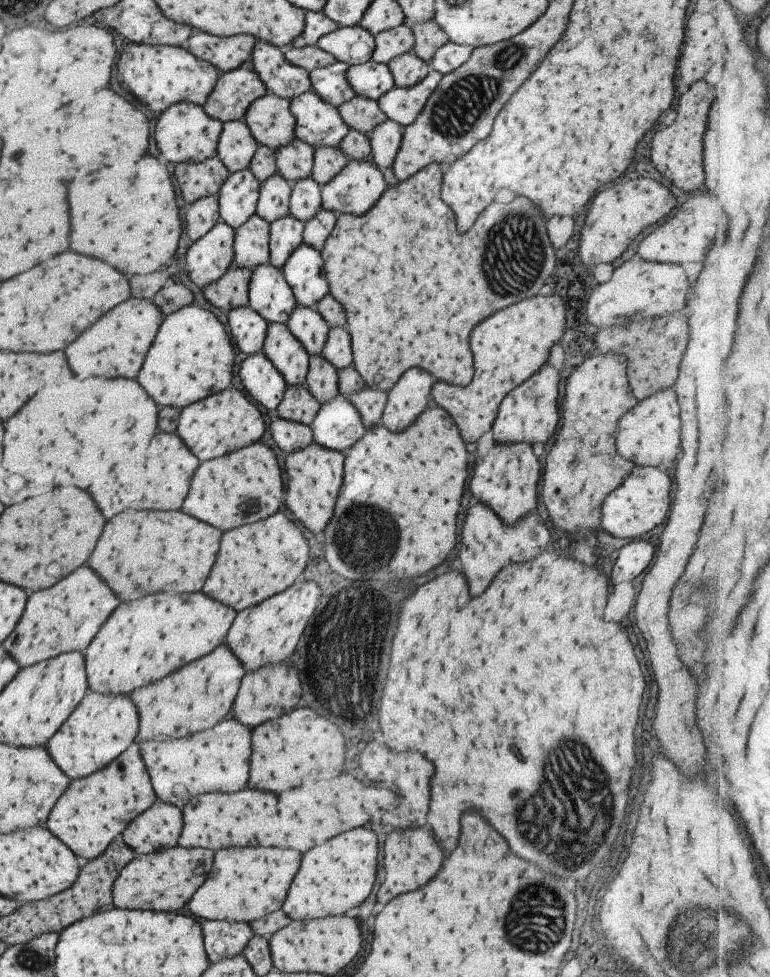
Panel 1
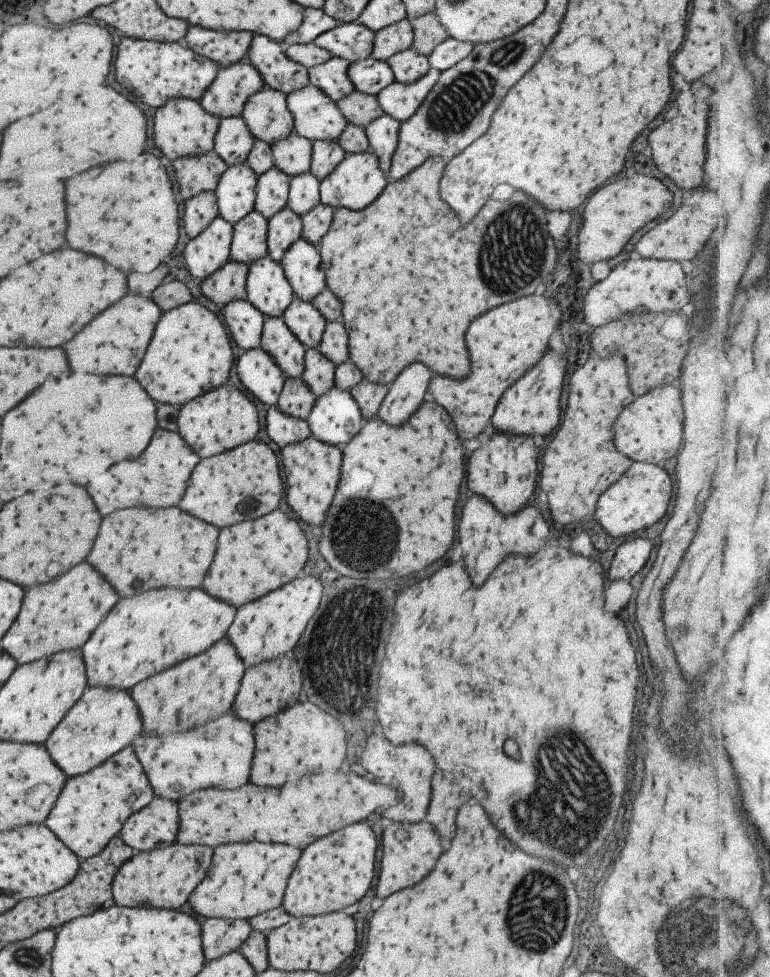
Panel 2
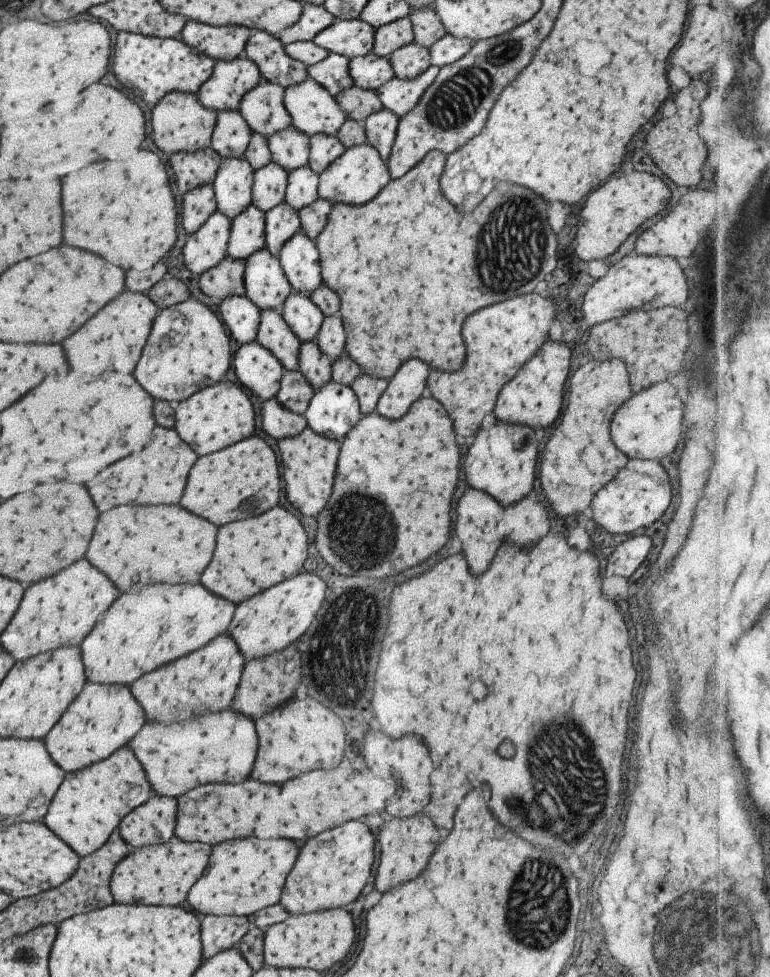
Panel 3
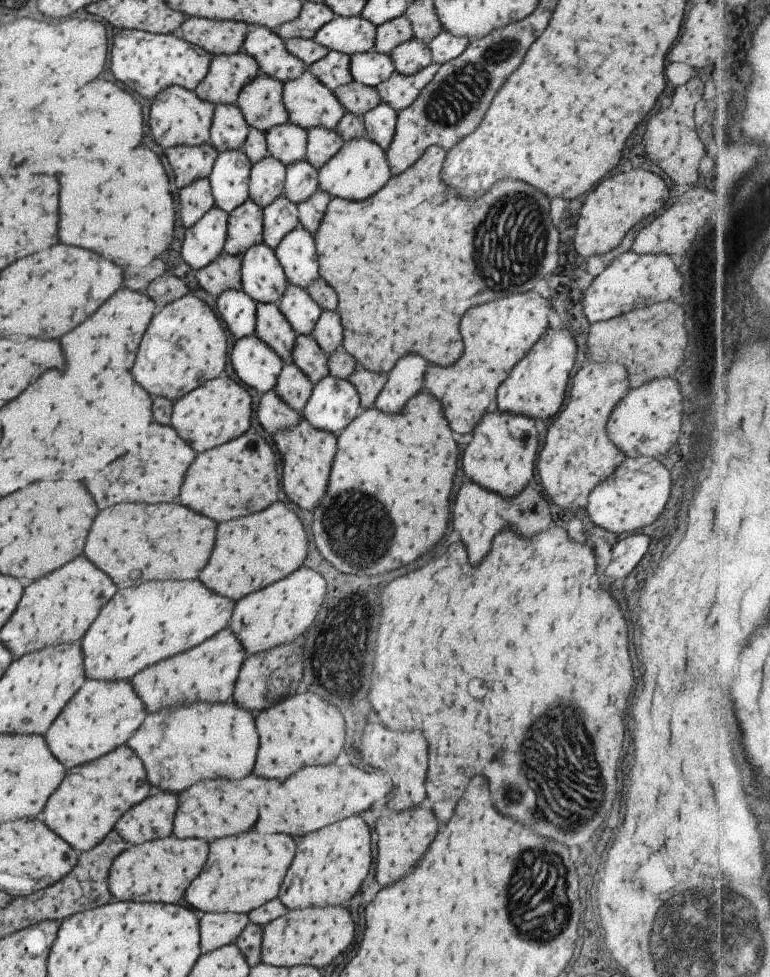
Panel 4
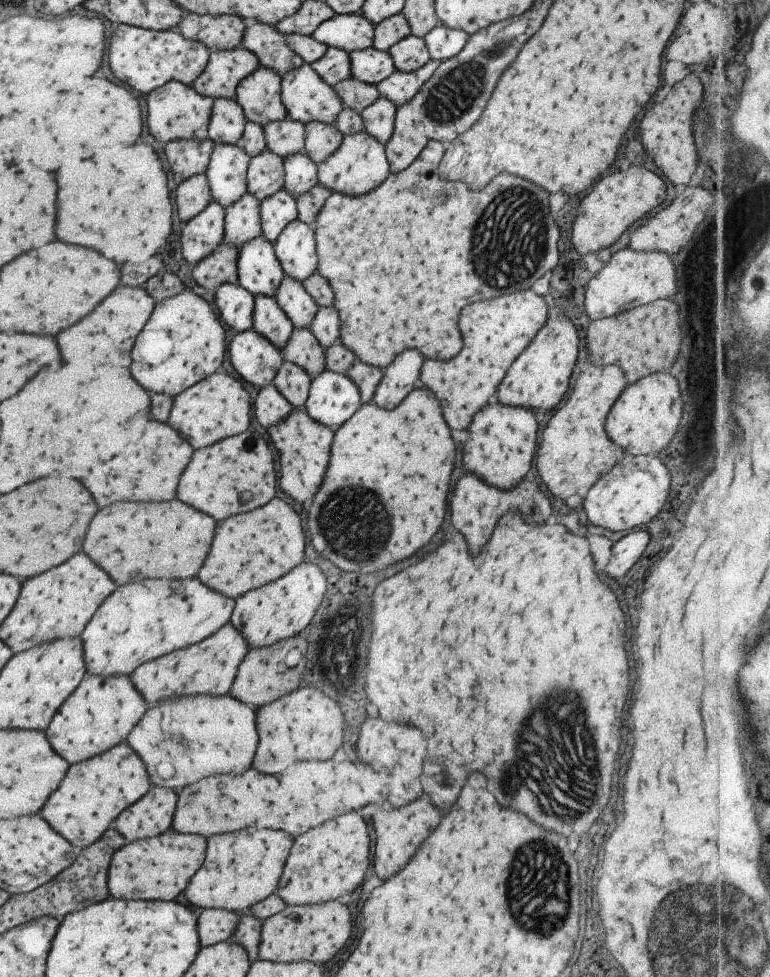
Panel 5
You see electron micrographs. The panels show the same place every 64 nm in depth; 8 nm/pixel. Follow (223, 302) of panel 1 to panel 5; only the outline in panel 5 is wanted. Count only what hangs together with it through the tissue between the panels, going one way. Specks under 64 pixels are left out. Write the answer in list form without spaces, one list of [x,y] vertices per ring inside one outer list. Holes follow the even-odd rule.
[[[221,243],[201,262],[190,266],[189,273],[207,292],[214,293],[221,284],[237,285],[237,253],[236,246]]]

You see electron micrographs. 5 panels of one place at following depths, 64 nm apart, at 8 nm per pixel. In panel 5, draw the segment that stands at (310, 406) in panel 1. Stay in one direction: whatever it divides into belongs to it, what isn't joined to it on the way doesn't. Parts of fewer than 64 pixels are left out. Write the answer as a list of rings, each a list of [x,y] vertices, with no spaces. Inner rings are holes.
[[[283,361],[272,385],[281,393],[292,408],[303,408],[307,400],[310,378],[304,370],[289,361]]]

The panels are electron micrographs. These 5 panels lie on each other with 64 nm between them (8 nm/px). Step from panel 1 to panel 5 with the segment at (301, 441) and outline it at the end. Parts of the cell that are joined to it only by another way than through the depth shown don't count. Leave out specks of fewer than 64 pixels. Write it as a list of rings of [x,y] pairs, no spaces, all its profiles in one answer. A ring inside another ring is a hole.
[[[272,384],[260,388],[253,402],[253,414],[263,428],[285,420],[291,414],[291,409],[292,406]]]

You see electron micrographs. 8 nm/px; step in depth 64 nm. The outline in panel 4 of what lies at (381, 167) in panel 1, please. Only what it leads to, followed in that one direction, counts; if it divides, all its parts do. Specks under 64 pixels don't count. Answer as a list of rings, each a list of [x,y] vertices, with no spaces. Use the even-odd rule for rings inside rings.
[[[380,102],[373,110],[365,112],[361,117],[365,138],[377,144],[383,152],[389,148],[389,143],[393,138],[396,116],[397,113],[389,104]]]

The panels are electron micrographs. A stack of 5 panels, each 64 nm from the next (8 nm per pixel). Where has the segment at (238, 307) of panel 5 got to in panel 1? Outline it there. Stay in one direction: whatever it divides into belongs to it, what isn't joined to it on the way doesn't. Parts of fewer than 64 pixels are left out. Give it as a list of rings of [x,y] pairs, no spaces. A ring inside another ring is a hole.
[[[248,306],[233,308],[226,316],[231,338],[239,352],[247,356],[262,352],[268,322]]]

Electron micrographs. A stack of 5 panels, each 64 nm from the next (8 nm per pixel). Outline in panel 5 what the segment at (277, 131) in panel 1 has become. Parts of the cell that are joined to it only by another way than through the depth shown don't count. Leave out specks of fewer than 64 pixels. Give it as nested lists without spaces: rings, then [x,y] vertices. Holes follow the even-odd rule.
[[[259,67],[251,76],[245,77],[235,88],[234,101],[241,107],[246,122],[265,126],[267,122],[283,120],[287,117],[285,107],[280,99],[280,80],[277,72]]]

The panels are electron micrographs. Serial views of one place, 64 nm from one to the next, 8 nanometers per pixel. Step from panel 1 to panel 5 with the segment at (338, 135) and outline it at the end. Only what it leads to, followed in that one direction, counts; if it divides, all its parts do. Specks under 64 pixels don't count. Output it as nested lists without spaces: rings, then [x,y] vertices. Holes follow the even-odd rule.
[[[303,63],[297,70],[289,71],[281,77],[280,99],[285,107],[287,117],[301,124],[321,122],[321,124],[333,125],[335,118],[343,110],[341,101],[333,92],[332,87],[327,86],[307,63]]]

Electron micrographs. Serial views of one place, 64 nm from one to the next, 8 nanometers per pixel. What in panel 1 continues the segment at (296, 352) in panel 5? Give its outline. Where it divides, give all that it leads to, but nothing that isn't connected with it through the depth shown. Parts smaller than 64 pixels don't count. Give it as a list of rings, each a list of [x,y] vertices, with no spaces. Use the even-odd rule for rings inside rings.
[[[322,355],[308,356],[305,387],[309,394],[320,404],[325,404],[339,396],[337,388],[337,371]]]

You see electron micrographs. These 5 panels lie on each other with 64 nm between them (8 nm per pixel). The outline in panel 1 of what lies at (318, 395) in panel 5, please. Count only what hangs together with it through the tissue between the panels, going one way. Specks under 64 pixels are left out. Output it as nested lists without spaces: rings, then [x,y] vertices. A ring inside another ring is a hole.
[[[341,393],[320,406],[308,427],[313,441],[321,448],[342,453],[365,434],[357,410]]]

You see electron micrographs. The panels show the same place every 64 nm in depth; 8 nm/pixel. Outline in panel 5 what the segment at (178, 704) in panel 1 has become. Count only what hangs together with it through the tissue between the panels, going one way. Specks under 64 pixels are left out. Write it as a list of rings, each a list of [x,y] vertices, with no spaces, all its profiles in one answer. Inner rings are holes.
[[[231,624],[221,626],[217,632],[197,644],[175,650],[151,662],[145,662],[133,670],[131,682],[147,704],[157,702],[169,694],[227,694],[239,664],[248,651],[248,644]]]

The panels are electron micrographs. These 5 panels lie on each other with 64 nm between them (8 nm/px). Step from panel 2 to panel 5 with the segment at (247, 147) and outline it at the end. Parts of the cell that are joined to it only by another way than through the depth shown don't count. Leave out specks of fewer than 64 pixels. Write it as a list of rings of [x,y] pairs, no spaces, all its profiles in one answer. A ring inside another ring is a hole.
[[[213,99],[207,124],[207,139],[214,144],[235,146],[243,134],[245,123],[243,111],[234,99]]]

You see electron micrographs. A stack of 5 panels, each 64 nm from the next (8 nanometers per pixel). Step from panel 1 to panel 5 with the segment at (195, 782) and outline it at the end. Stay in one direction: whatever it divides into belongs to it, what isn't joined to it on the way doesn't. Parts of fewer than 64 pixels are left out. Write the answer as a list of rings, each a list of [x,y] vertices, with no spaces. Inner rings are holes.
[[[177,696],[175,700],[159,702],[147,708],[141,722],[128,734],[127,744],[131,750],[143,760],[151,784],[178,791],[189,782],[195,782],[209,774],[239,774],[251,764],[251,756],[255,752],[257,734],[255,734],[255,712],[253,708],[245,706],[231,696]]]

